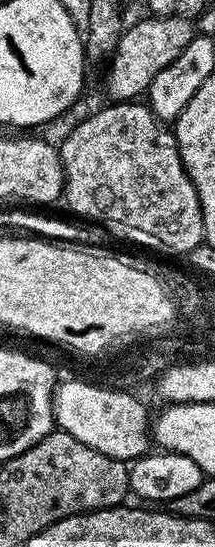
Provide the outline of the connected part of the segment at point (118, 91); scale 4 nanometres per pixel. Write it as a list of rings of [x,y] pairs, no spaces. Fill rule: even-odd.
[[[145,16],[142,22],[126,29],[117,42],[115,52],[108,63],[109,76],[105,82],[105,90],[113,102],[132,102],[142,97],[141,93],[158,81],[157,77],[168,71],[175,56],[182,54],[184,30],[178,17],[155,18]],[[154,81],[154,82],[153,82]],[[153,82],[153,83],[152,83]]]

